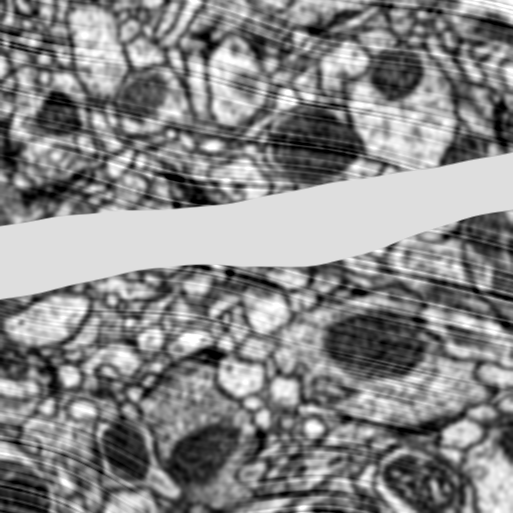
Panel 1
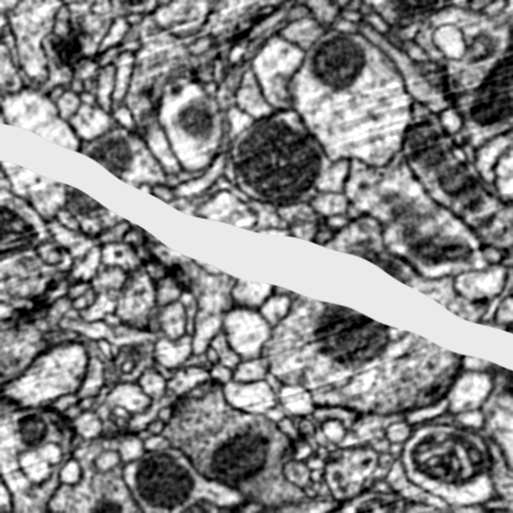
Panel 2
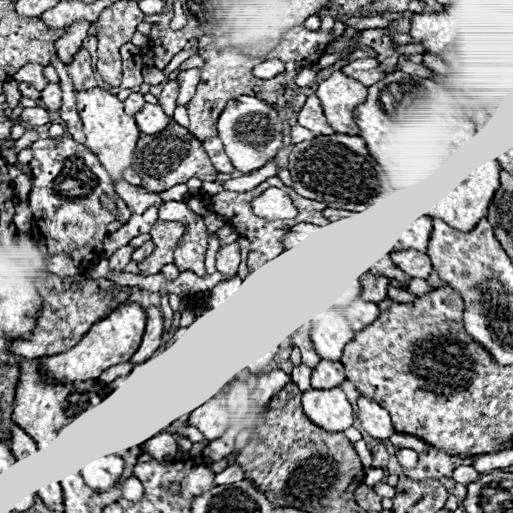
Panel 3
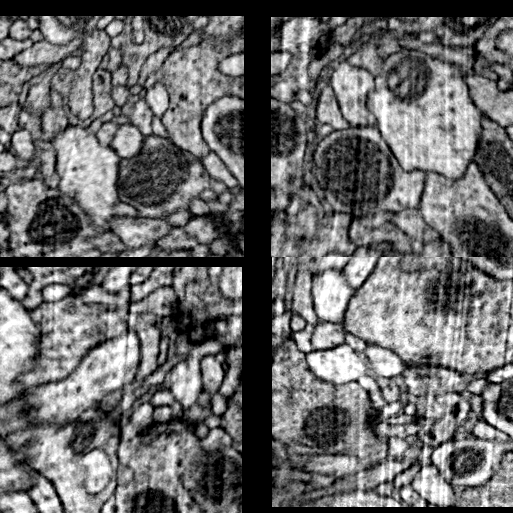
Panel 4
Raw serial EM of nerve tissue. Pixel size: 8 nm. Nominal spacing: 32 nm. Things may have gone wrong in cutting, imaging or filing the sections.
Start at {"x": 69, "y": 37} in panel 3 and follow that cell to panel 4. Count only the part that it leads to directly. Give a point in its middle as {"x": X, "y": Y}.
{"x": 40, "y": 98}

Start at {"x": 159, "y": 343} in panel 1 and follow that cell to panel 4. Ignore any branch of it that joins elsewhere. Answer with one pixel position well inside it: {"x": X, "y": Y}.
{"x": 213, "y": 374}

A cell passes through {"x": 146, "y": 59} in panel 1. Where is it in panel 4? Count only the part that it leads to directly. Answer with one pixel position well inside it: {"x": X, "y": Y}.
{"x": 127, "y": 142}

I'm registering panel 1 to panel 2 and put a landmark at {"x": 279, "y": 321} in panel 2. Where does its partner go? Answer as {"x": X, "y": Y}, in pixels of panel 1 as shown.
{"x": 299, "y": 312}

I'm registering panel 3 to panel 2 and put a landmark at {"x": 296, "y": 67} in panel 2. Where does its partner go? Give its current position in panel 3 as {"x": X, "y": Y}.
{"x": 358, "y": 99}

